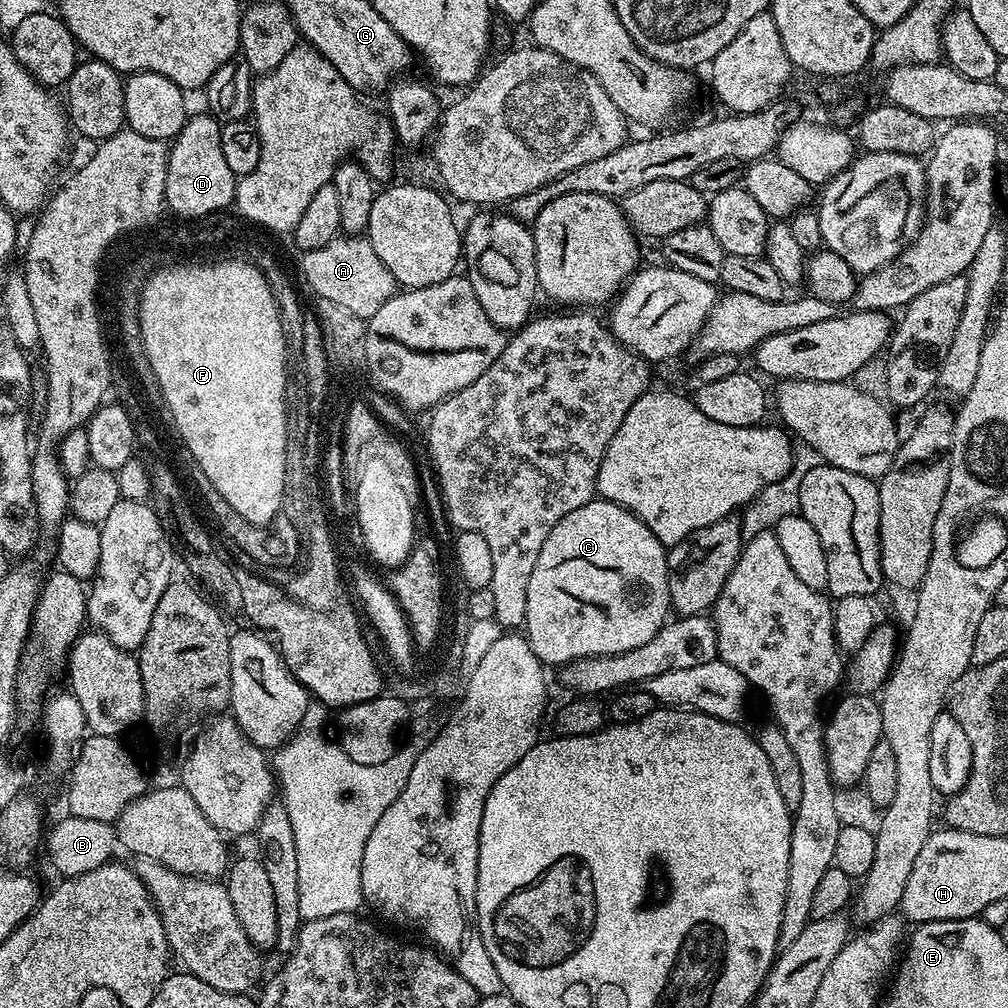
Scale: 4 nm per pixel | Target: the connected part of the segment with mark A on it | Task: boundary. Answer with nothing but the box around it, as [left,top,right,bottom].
[299,234,398,318]

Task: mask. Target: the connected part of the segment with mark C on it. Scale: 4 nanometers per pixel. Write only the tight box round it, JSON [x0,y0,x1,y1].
[522,498,671,666]

